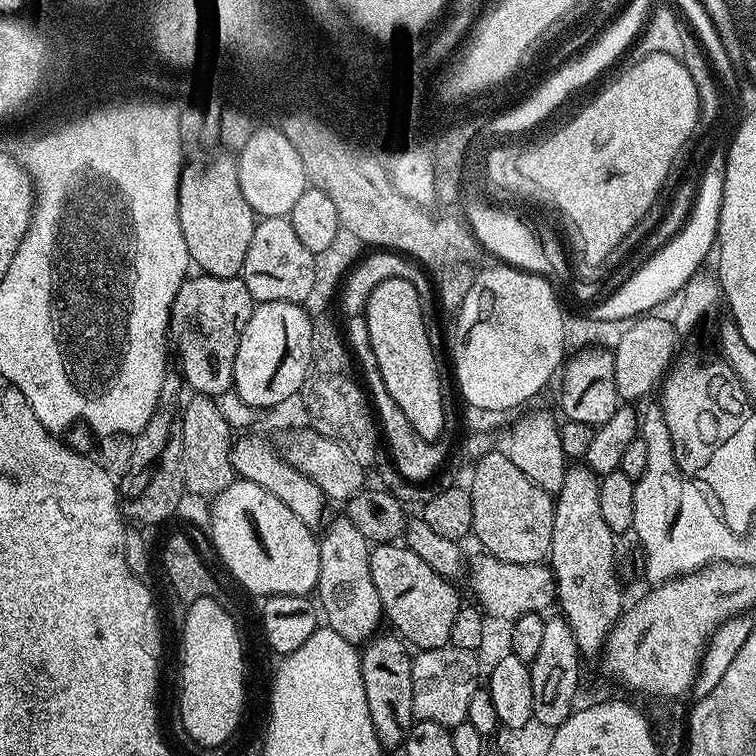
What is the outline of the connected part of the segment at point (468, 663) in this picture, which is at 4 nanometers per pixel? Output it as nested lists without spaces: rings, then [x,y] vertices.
[[[426,648],[415,653],[412,661],[414,678],[414,710],[416,720],[438,722],[438,726],[453,728],[465,723],[470,700],[481,687],[482,673],[476,652],[446,648]]]

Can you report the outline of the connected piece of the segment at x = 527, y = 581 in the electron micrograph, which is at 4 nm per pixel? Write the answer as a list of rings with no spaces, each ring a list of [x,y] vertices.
[[[480,554],[480,557],[473,564],[471,561],[470,570],[471,566],[472,592],[476,595],[477,600],[475,600],[475,603],[488,616],[514,621],[522,618],[522,614],[530,614],[531,612],[547,613],[547,608],[556,604],[556,579],[552,576],[551,567],[547,563],[515,564],[514,562],[502,562],[498,558],[487,554]]]

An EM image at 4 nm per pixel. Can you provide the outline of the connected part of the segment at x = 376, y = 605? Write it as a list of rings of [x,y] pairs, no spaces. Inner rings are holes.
[[[340,514],[337,520],[329,519],[320,542],[320,577],[315,591],[320,592],[319,607],[326,619],[327,627],[332,628],[346,642],[360,646],[381,631],[384,620],[382,598],[378,598],[378,589],[374,587],[374,578],[370,578],[370,542],[350,522],[347,515]]]

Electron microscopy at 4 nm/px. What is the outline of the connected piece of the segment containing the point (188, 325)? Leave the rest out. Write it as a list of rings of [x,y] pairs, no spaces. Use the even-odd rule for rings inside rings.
[[[196,274],[185,279],[174,302],[174,327],[170,336],[174,348],[180,351],[180,368],[184,383],[193,393],[220,398],[224,391],[233,387],[234,358],[238,354],[238,342],[250,314],[254,301],[250,290],[246,290],[243,279],[214,278]]]

